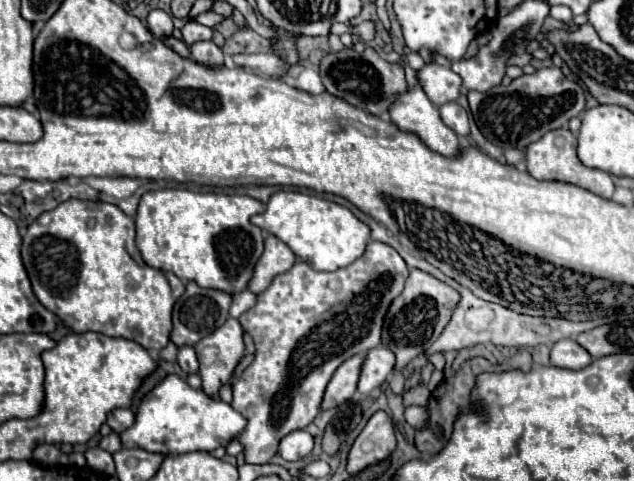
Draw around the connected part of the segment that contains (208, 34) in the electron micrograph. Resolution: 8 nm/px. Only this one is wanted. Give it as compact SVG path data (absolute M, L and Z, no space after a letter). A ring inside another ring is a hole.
M188 21L184 27L182 27L182 39L186 45L194 45L198 41L210 41L212 39L212 29L210 27L204 27L196 21Z

